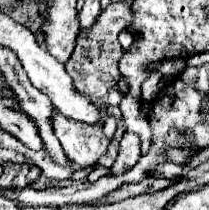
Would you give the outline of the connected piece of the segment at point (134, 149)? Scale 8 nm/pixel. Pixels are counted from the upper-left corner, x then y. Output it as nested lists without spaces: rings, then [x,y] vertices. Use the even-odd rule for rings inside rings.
[[[126,132],[120,140],[120,152],[118,158],[114,162],[114,166],[110,168],[112,174],[122,174],[126,170],[130,170],[140,158],[140,136],[134,132]]]

